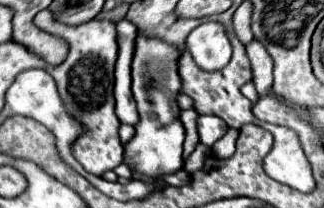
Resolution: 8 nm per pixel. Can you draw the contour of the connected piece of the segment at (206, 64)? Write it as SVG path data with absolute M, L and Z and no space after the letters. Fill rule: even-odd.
M207 21L193 29L187 37L187 51L199 57L199 67L205 71L223 69L233 53L231 41L225 33L225 27L215 21Z

